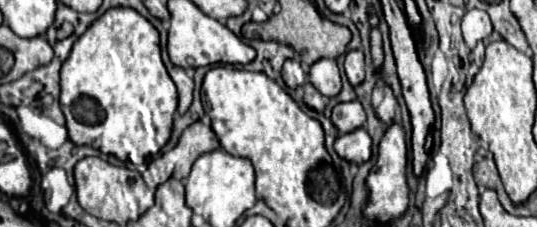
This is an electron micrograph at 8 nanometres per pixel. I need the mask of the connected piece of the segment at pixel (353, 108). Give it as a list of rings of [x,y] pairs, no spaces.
[[[358,100],[354,102],[340,102],[332,110],[332,122],[338,128],[340,134],[354,132],[356,128],[362,128],[366,122],[366,112]]]

